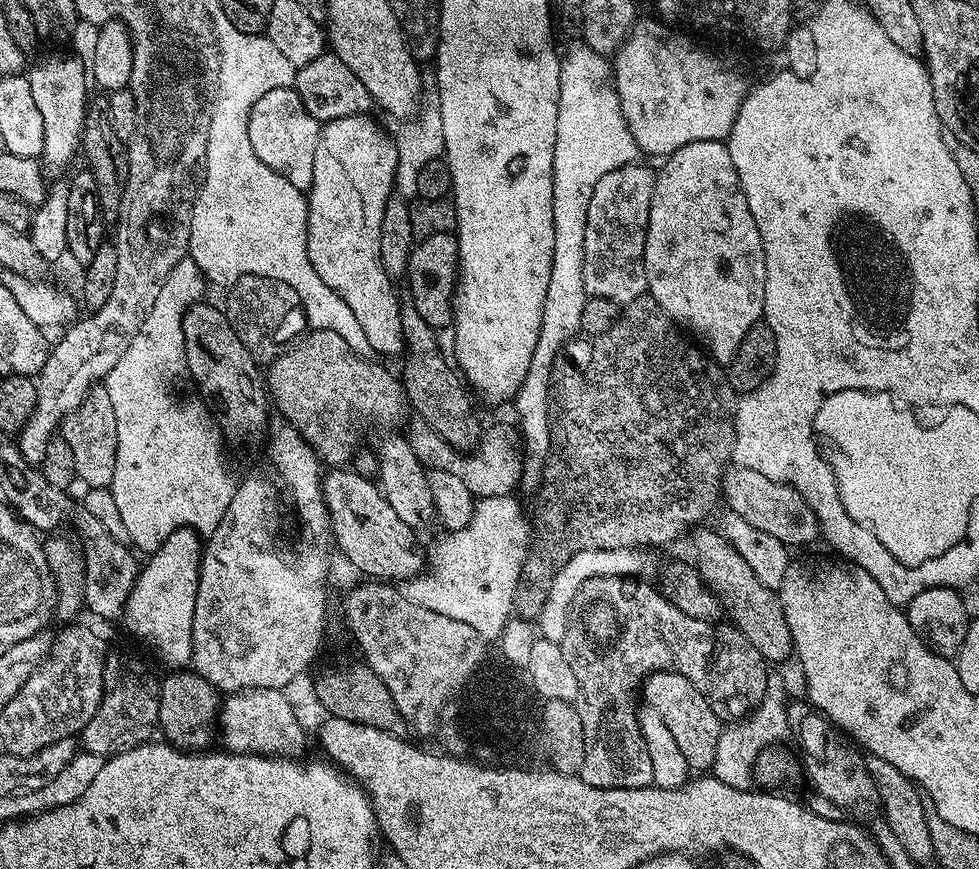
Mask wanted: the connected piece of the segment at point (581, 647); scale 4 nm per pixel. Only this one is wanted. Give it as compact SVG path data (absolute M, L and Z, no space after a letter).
M597 576L588 580L576 596L575 604L571 608L571 615L568 618L568 629L565 632L564 640L560 642L562 654L566 654L566 662L570 662L570 667L578 678L578 690L580 691L578 707L582 718L582 730L586 730L586 762L582 762L579 777L590 786L598 786L599 788L646 788L652 784L654 769L650 766L650 754L646 750L646 742L642 738L642 730L638 723L638 689L643 685L649 672L677 672L686 678L690 678L690 682L694 682L698 686L703 685L710 675L714 632L709 621L690 618L690 614L682 614L682 610L678 610L678 606L674 606L655 587L653 588L648 584L639 584L636 578Z

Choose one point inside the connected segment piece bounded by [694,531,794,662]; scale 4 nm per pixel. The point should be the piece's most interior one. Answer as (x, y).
(756, 610)

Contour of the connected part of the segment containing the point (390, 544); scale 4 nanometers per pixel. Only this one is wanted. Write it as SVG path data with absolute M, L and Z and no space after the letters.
M336 466L331 470L325 471L323 473L324 477L324 501L328 507L328 517L332 523L332 538L335 544L335 547L338 549L338 552L341 552L354 567L357 568L360 572L365 572L365 577L371 578L376 582L407 582L423 573L426 568L426 552L420 549L420 544L416 541L416 536L418 536L417 529L406 526L406 522L402 522L402 518L398 518L398 513L394 511L394 506L390 506L390 502L386 502L383 492L380 491L379 487L373 481L367 480L366 478L360 477L351 467L348 466Z

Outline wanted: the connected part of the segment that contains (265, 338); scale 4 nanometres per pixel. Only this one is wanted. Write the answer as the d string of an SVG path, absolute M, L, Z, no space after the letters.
M246 273L227 289L228 301L222 304L222 311L228 317L234 334L238 334L242 346L250 350L258 362L271 362L280 356L293 342L299 341L306 332L304 308L293 285L278 276Z

